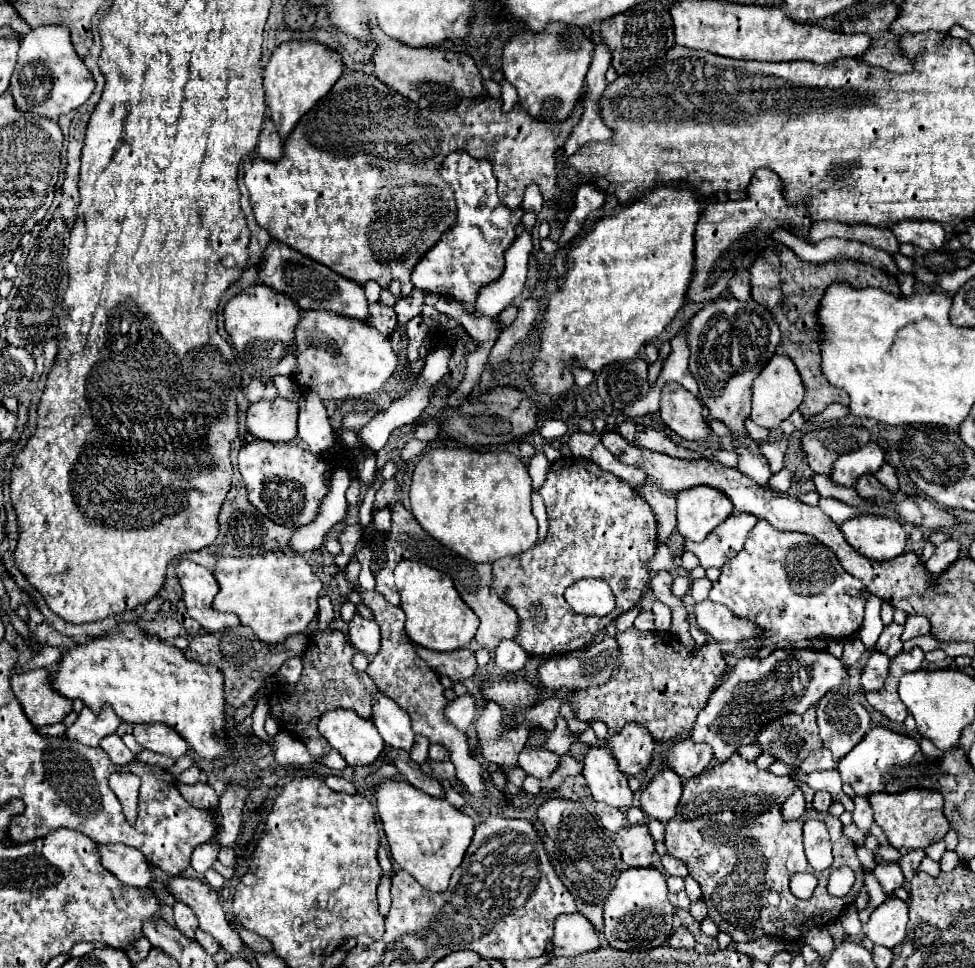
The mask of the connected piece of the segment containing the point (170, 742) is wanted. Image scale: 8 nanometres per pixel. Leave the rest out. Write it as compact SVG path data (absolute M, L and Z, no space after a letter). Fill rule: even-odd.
M138 724L138 726L134 726L132 734L142 748L170 756L172 760L178 760L180 756L188 754L186 740L178 732L172 732L172 728L168 728L168 726Z

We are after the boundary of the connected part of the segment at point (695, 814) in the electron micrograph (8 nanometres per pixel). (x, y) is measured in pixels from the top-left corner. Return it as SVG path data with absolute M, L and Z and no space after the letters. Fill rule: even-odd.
M738 754L728 762L686 780L676 816L666 822L664 844L668 854L688 866L690 876L702 888L708 918L712 918L718 930L726 932L732 942L752 942L762 936L796 942L800 936L806 936L812 926L822 926L838 918L844 902L830 896L826 890L830 872L836 867L848 866L854 870L856 882L852 886L852 900L856 900L864 884L864 872L854 852L856 848L842 836L842 822L836 816L820 814L812 808L812 796L814 790L808 784L796 784L788 776L762 772L754 762L748 762ZM796 788L806 796L806 812L798 820L784 820L780 816L780 804L792 796ZM808 818L822 818L830 832L836 834L833 864L824 872L818 872L808 864L802 848L802 826ZM798 872L810 872L818 880L818 886L808 900L800 900L790 892L790 876Z

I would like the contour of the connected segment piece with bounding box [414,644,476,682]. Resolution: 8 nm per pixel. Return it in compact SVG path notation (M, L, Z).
M414 644L414 648L432 670L436 670L438 674L450 676L454 682L462 682L476 672L476 658L466 648L452 650L452 652L434 652L434 650L416 646L416 644Z

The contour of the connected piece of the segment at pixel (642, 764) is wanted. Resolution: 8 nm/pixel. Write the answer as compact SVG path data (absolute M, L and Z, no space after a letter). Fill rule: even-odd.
M626 724L622 732L610 736L608 740L598 740L592 728L588 728L578 740L608 748L616 756L620 770L628 776L644 772L650 766L656 748L656 740L652 738L652 734L638 724Z

